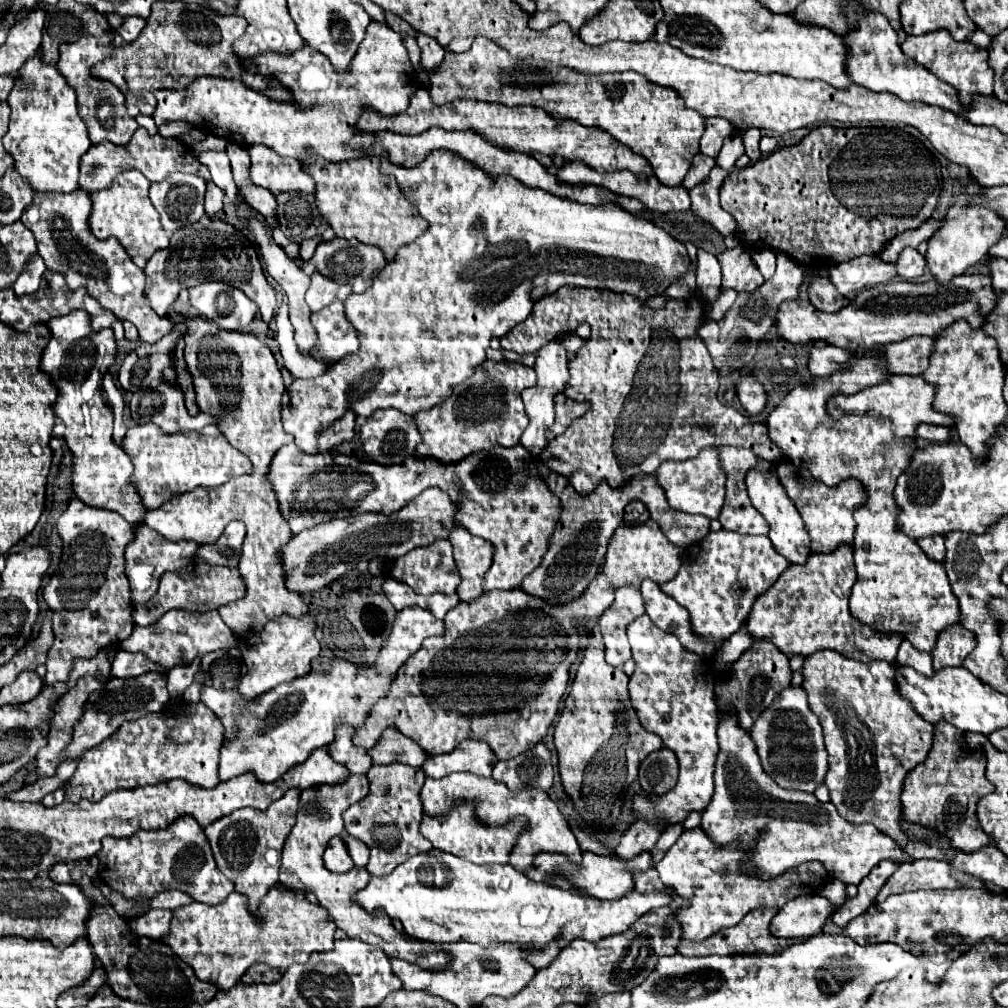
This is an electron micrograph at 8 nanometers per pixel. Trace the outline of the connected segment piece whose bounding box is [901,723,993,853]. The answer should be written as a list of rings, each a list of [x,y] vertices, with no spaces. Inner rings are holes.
[[[937,723],[933,735],[933,747],[923,763],[913,767],[907,773],[901,793],[903,817],[911,823],[927,825],[941,835],[951,839],[951,847],[959,851],[977,851],[983,845],[989,845],[991,839],[981,831],[975,815],[977,801],[993,791],[993,785],[985,777],[983,755],[975,751],[975,755],[963,755],[963,731],[951,727],[949,723]]]

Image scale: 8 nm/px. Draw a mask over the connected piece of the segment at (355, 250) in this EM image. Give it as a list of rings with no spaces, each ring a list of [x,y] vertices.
[[[335,237],[333,241],[321,241],[317,245],[315,255],[305,263],[297,261],[297,265],[305,269],[309,275],[319,271],[321,275],[327,275],[327,279],[335,279],[335,283],[339,285],[351,285],[353,293],[363,293],[373,283],[373,277],[377,275],[377,271],[381,271],[387,265],[387,259],[383,251],[379,251],[379,247],[375,245],[365,245],[359,241],[347,241],[347,239]]]

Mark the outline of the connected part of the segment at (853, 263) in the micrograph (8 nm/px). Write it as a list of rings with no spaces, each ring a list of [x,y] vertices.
[[[861,255],[831,269],[831,283],[845,297],[853,295],[863,287],[893,281],[895,277],[897,275],[893,265],[879,261],[877,255]]]

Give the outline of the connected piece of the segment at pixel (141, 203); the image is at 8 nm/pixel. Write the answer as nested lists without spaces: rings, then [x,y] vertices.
[[[123,171],[115,177],[109,189],[91,193],[93,211],[89,217],[89,227],[93,235],[97,239],[115,235],[123,243],[135,265],[139,265],[141,269],[147,265],[147,261],[157,249],[165,249],[169,245],[169,235],[163,231],[159,213],[149,201],[149,187],[149,179],[145,179],[139,171]]]

